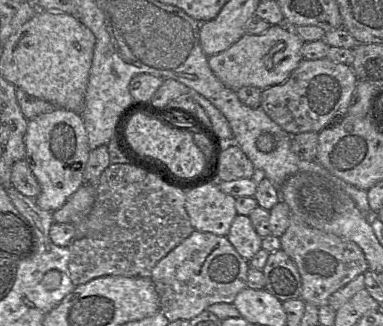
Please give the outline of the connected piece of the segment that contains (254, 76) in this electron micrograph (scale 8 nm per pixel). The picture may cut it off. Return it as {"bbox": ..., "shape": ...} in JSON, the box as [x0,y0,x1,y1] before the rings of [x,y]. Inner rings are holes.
{"bbox":[208,25,305,91],"shape":[[[271,25],[260,35],[244,34],[236,43],[225,51],[209,56],[208,64],[214,75],[228,88],[237,91],[244,86],[254,86],[261,90],[285,82],[303,59],[301,49],[305,42],[288,25]]]}

